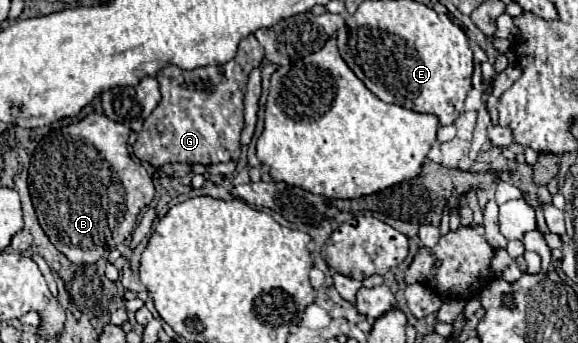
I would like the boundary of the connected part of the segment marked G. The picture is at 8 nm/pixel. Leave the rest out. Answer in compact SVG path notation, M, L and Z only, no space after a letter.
M246 36L236 56L226 64L204 66L196 70L180 70L166 66L156 74L160 82L162 100L154 112L144 120L138 140L132 146L136 158L160 168L168 162L186 164L218 164L238 160L240 156L240 130L244 126L244 92L248 74L264 60L264 48L254 36Z

